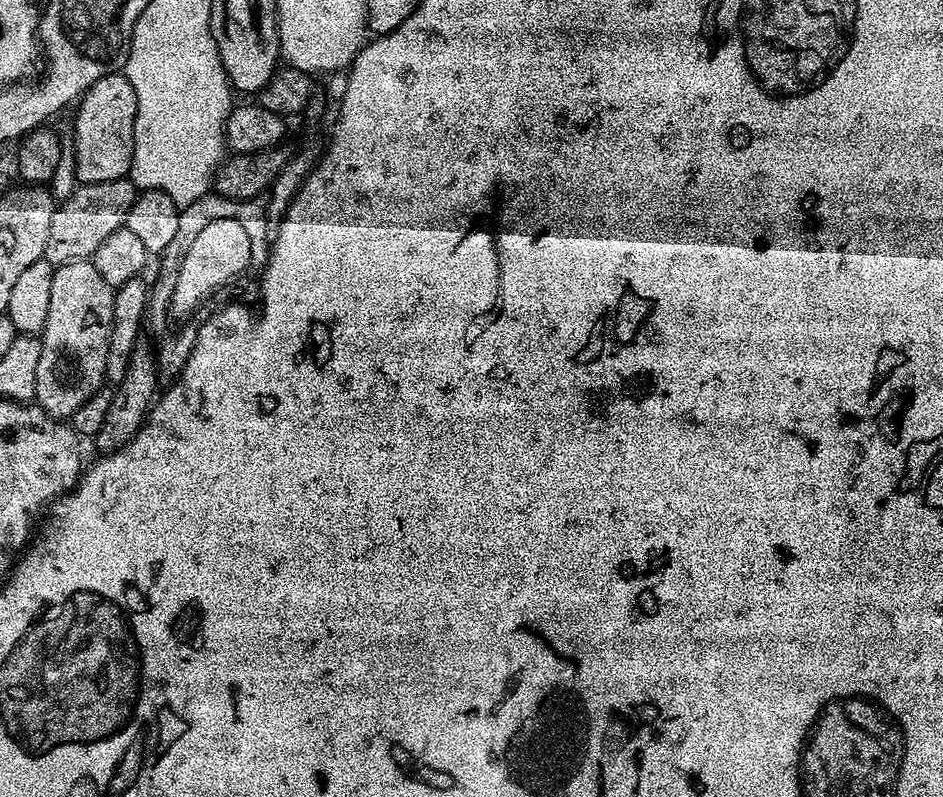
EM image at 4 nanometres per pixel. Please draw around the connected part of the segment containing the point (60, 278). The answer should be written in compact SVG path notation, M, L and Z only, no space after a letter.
M91 259L75 260L56 268L54 283L50 286L50 310L46 326L40 336L42 358L38 361L38 390L35 403L57 418L71 418L106 381L106 350L110 346L110 330L114 322L114 290L98 274Z

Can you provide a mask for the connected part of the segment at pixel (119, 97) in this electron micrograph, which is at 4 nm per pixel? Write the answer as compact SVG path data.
M115 72L104 76L85 90L75 105L76 121L72 136L76 139L76 179L80 184L97 184L125 179L132 170L134 154L134 118L136 99L128 77Z

